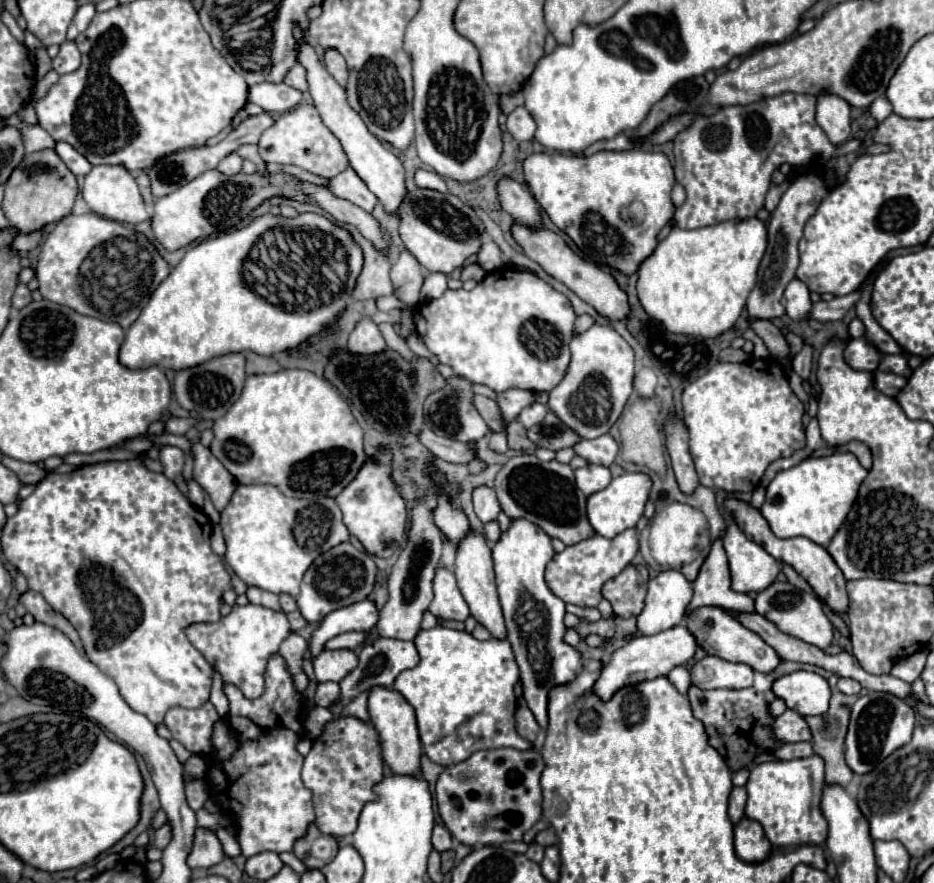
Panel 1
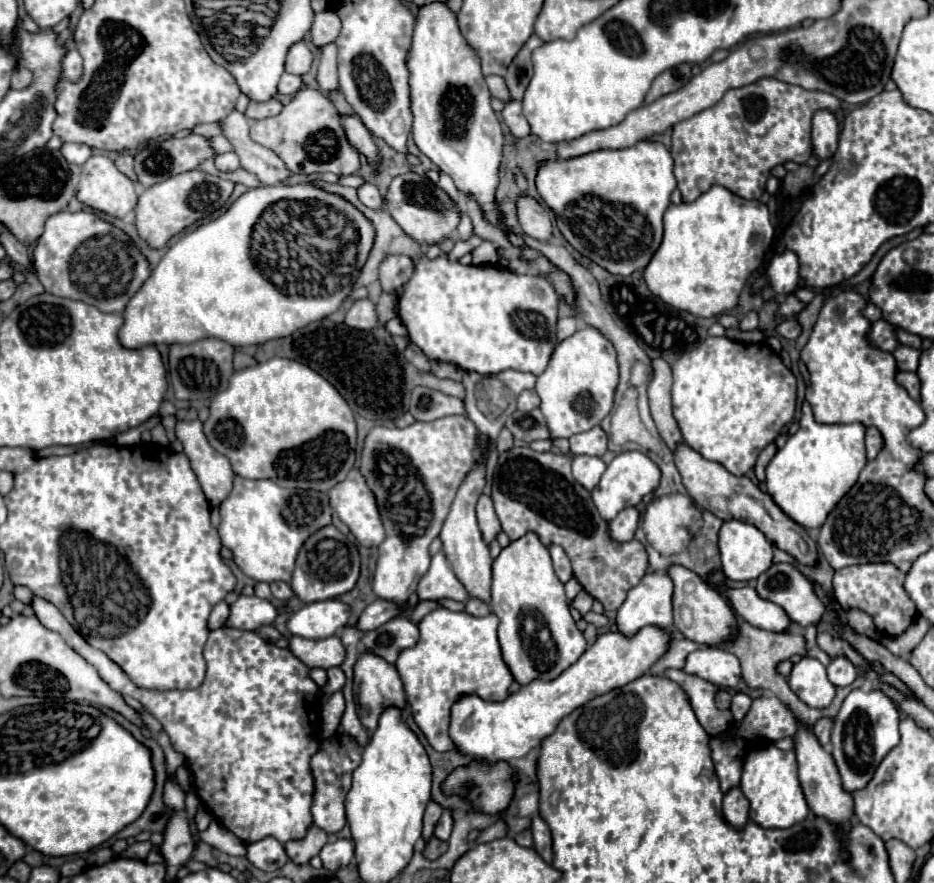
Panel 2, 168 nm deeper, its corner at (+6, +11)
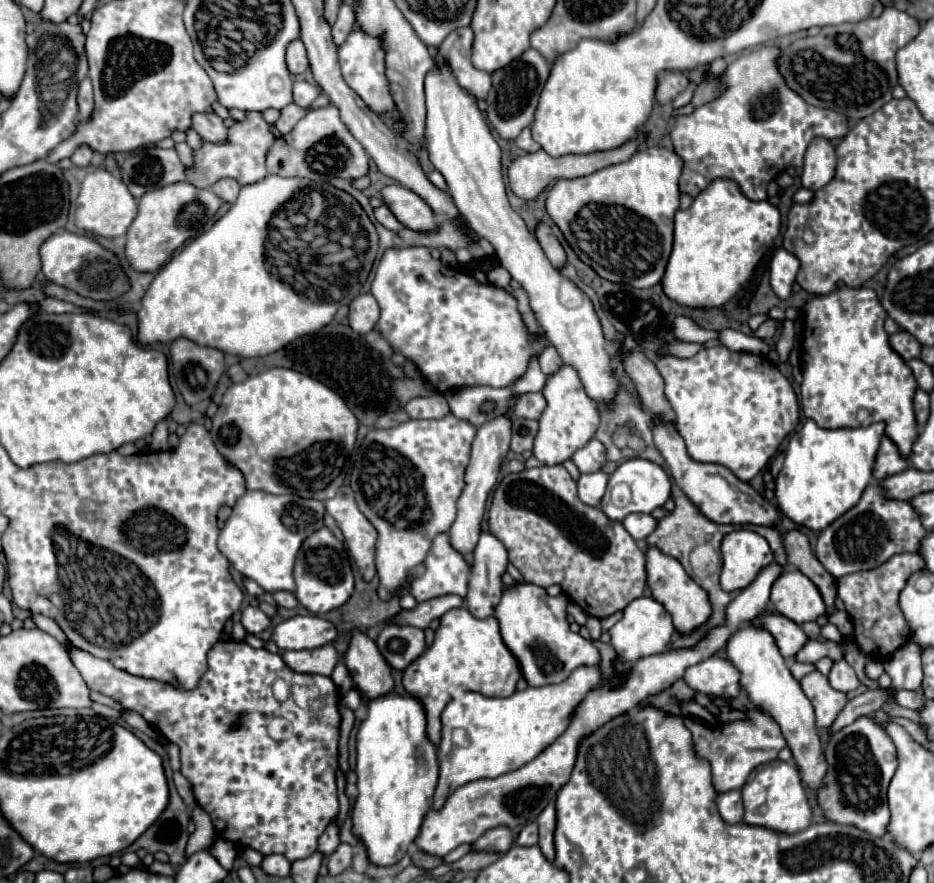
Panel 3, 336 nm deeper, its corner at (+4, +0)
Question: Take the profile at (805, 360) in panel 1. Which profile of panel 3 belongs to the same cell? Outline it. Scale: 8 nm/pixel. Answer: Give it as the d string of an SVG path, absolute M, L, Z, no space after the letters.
M808 420L790 438L782 470L776 478L776 500L780 510L796 524L818 532L856 506L872 480L872 466L884 428L884 422L874 422L866 428L826 430L814 420Z

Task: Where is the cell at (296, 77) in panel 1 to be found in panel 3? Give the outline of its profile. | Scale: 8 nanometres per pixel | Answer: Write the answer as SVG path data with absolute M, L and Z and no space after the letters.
M292 40L286 48L286 64L292 74L302 74L308 68L308 58L306 58L306 48L300 40Z

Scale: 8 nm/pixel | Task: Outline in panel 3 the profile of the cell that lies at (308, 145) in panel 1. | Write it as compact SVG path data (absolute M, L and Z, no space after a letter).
M328 104L318 110L308 110L308 114L296 124L290 134L280 136L266 158L266 166L270 174L278 176L302 176L312 180L356 180L368 174L370 158L364 152L362 144L350 134L346 124L340 120L338 108L334 104Z

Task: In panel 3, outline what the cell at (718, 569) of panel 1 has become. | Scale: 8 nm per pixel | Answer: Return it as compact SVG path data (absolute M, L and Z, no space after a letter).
M766 612L752 622L762 624L776 638L776 644L778 644L780 654L784 658L794 658L798 654L798 650L810 640L796 622L792 622L784 616L778 616L778 614L768 614Z

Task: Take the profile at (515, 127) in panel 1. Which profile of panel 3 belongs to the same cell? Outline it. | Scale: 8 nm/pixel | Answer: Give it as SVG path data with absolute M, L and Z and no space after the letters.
M524 128L514 142L516 142L518 148L522 148L522 150L526 150L526 152L536 152L536 150L540 148L540 144L534 142L532 136L530 136L530 128Z

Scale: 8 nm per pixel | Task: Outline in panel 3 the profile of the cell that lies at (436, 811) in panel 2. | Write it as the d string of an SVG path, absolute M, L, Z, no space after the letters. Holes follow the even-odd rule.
M580 666L560 684L550 684L550 686L540 686L540 688L528 686L526 690L516 690L508 698L490 698L480 692L464 692L462 696L450 700L442 712L442 740L438 744L440 780L438 780L438 788L434 794L434 808L436 810L442 808L448 794L452 794L458 786L464 786L466 782L474 782L480 778L498 778L502 774L514 772L516 768L524 766L528 760L536 758L548 744L552 744L568 728L576 704L584 700L588 690L596 688L602 682L604 682L604 676L598 666ZM456 728L466 730L468 746L456 746L452 742L452 730Z

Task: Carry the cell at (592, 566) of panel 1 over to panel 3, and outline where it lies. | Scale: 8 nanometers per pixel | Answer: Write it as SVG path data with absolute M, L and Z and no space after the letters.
M630 514L622 520L622 524L634 540L644 540L656 530L658 520L650 514Z

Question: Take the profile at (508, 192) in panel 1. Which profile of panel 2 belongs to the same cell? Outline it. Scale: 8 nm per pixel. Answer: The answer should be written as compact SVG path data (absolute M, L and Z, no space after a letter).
M520 195L516 201L516 211L518 211L518 223L526 235L538 241L546 241L552 235L550 217L534 197Z

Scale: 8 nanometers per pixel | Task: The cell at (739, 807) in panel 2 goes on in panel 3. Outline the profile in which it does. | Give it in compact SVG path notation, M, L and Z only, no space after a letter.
M740 790L716 794L716 806L718 806L720 816L722 816L728 824L738 824L738 822L742 822L744 806L742 806L742 798L740 798Z

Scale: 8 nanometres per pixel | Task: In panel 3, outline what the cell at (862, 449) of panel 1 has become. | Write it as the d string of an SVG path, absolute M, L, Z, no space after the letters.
M884 436L882 442L880 442L876 462L874 462L874 472L872 472L874 478L884 480L892 474L906 470L906 468L908 468L908 460L898 452L898 446L888 436Z

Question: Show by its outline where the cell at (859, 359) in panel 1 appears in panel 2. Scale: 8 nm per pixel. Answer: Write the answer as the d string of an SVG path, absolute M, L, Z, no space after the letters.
M884 319L874 321L870 325L868 341L870 341L872 347L876 347L880 351L894 351L898 347L898 341L894 337L894 327L890 323L886 323Z

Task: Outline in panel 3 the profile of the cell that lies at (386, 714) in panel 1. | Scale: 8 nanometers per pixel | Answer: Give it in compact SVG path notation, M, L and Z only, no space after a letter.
M356 628L352 630L352 640L344 654L344 662L364 698L370 700L384 696L384 692L392 692L394 682L388 662L384 660L384 656L380 656L376 642Z

